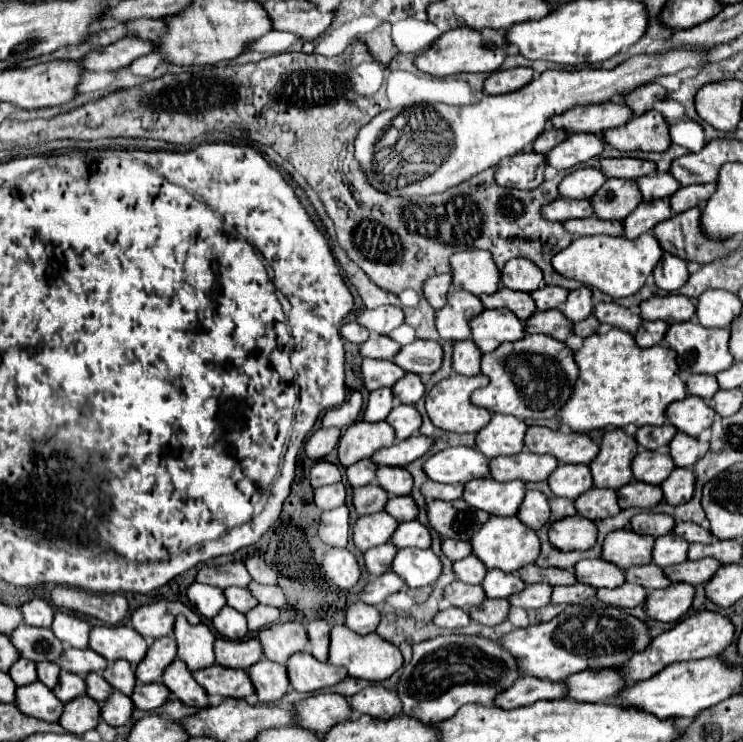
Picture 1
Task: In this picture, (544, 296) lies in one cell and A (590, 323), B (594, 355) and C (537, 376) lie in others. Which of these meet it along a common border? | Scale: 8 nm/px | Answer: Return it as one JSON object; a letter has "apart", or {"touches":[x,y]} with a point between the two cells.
{"A":"apart","B":"apart","C":"apart"}

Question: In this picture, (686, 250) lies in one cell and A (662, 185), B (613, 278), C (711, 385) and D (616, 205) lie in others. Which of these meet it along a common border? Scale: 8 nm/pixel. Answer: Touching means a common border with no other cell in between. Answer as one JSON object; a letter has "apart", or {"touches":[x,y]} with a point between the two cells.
{"A":"apart","B":{"touches":[657,241]},"C":"apart","D":"apart"}

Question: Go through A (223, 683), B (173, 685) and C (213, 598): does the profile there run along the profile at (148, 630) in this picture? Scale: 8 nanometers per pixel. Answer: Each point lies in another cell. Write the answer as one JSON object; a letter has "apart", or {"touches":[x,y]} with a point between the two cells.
{"A":"apart","B":"apart","C":{"touches":[195,610]}}

